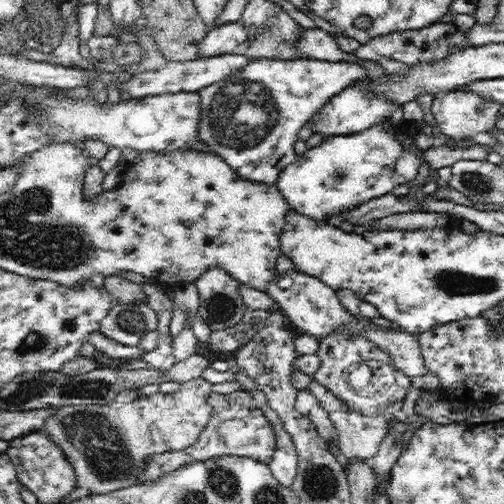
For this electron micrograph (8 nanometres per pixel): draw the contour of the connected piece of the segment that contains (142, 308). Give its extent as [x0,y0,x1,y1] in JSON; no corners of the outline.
[99,304,157,346]

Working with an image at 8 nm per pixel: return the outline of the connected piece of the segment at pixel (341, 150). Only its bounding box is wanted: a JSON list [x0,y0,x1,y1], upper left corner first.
[277,116,425,222]

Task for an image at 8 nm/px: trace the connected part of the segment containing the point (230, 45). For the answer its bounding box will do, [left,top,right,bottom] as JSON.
[198,23,246,58]

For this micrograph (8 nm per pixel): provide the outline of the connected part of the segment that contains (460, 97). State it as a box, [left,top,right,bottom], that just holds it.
[430,88,502,141]

